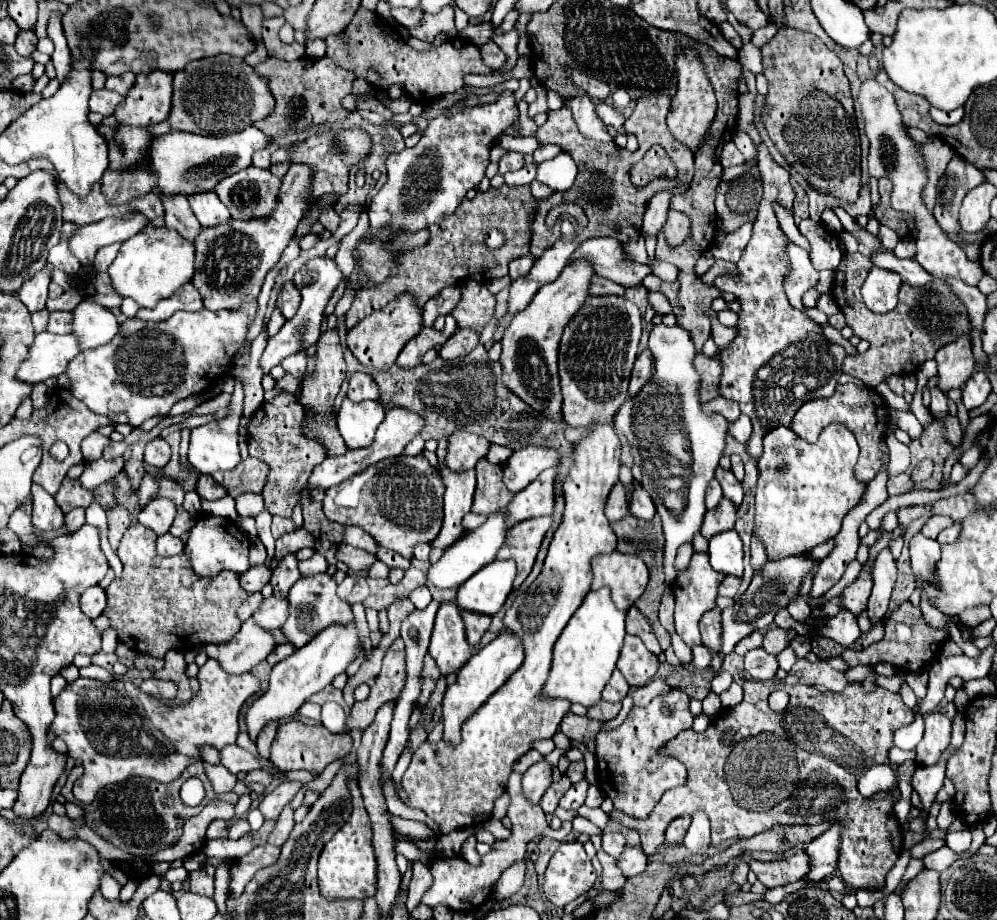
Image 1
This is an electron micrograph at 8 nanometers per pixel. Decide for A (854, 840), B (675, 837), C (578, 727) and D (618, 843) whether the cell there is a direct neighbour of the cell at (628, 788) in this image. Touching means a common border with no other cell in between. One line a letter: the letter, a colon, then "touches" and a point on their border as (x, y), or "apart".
A: touches (670, 788)
B: apart
C: touches (595, 742)
D: apart

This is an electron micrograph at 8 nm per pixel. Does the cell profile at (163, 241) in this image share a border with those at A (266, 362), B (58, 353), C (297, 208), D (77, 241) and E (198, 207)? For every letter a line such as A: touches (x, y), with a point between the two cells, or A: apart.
A: apart
B: apart
C: touches (194, 261)
D: touches (135, 233)
E: apart

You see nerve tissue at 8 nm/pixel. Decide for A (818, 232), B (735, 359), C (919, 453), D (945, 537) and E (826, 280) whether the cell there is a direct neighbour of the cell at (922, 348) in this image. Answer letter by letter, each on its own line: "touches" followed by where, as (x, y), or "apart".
A: touches (839, 263)
B: touches (842, 364)
C: apart
D: apart
E: touches (833, 281)

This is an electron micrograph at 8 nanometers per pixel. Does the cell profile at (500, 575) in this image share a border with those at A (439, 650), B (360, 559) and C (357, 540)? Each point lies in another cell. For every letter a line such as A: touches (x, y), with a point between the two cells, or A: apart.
A: touches (457, 605)
B: apart
C: apart

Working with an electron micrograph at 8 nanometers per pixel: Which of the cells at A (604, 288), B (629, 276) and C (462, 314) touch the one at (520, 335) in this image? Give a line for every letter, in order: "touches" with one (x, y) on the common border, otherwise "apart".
A: touches (590, 285)
B: touches (589, 260)
C: apart

